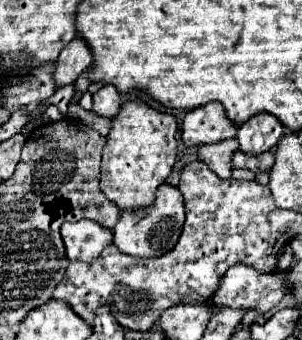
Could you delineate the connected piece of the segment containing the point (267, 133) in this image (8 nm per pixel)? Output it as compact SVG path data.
M257 114L239 126L237 140L241 144L241 152L257 156L271 150L283 132L283 124L273 114Z

